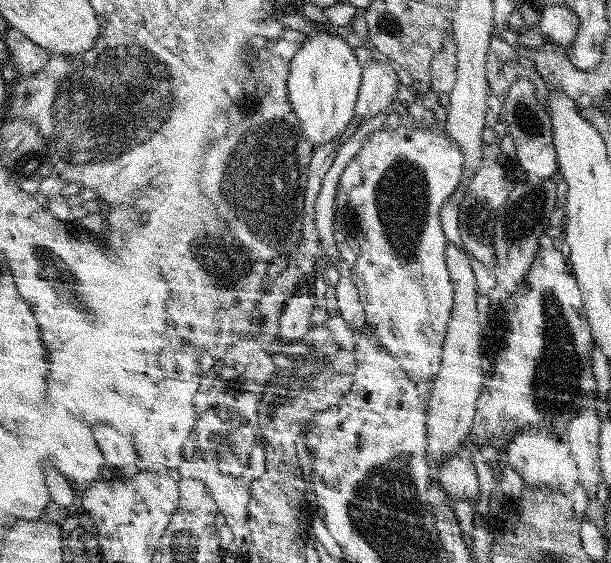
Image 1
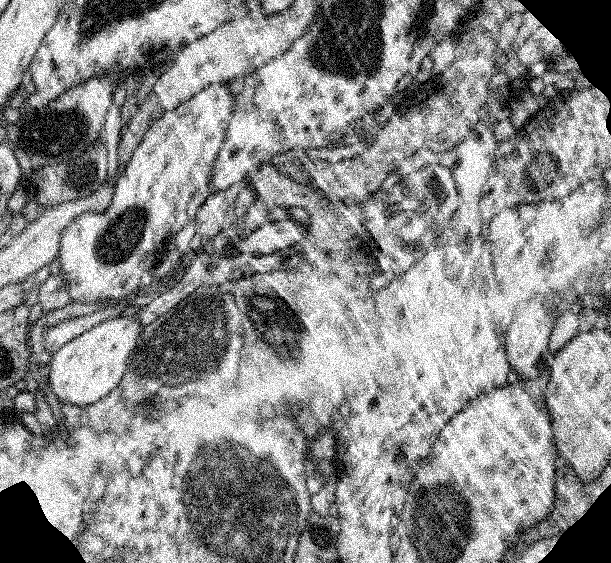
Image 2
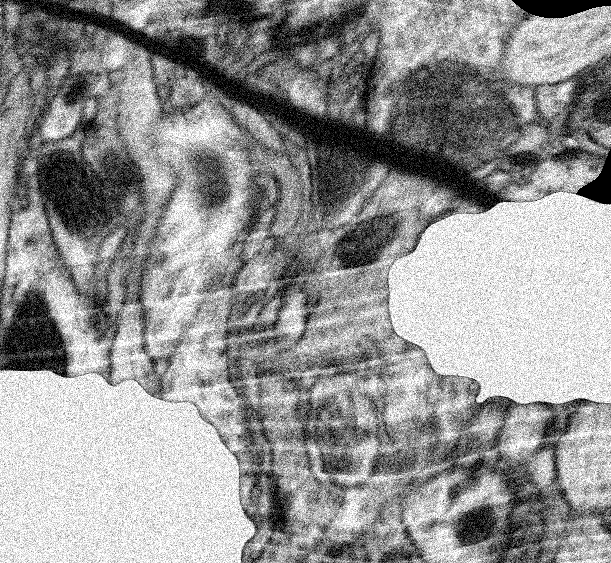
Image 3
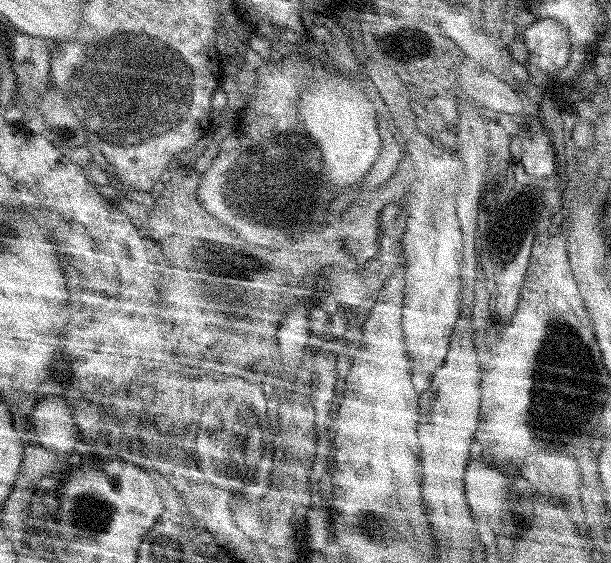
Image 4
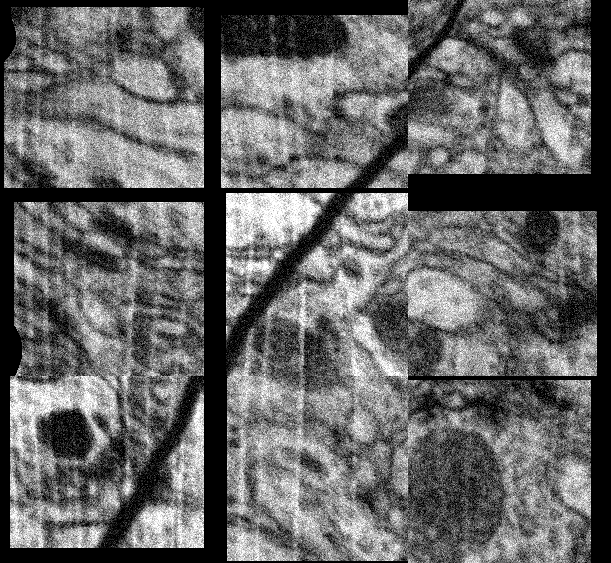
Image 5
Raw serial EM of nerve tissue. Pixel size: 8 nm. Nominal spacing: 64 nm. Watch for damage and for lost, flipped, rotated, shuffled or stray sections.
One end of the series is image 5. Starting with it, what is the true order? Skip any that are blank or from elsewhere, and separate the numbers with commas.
5, 4, 3, 2, 1

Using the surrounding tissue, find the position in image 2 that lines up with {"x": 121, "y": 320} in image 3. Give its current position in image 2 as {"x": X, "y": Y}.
{"x": 167, "y": 79}

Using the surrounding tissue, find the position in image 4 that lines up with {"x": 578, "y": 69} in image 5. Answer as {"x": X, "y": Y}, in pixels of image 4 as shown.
{"x": 548, "y": 51}

